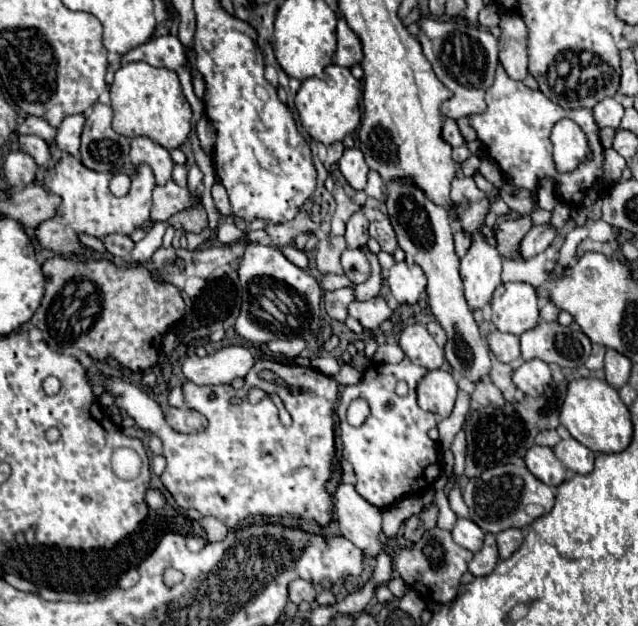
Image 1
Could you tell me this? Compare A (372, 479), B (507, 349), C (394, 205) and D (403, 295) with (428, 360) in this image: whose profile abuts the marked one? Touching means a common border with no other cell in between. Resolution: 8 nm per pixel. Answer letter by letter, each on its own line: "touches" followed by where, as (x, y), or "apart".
A: touches (416, 363)
B: apart
C: touches (444, 356)
D: apart

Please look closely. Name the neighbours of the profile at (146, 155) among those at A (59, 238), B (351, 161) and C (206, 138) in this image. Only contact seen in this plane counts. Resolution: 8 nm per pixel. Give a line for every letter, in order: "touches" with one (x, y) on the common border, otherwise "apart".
A: touches (148, 166)
B: apart
C: apart

